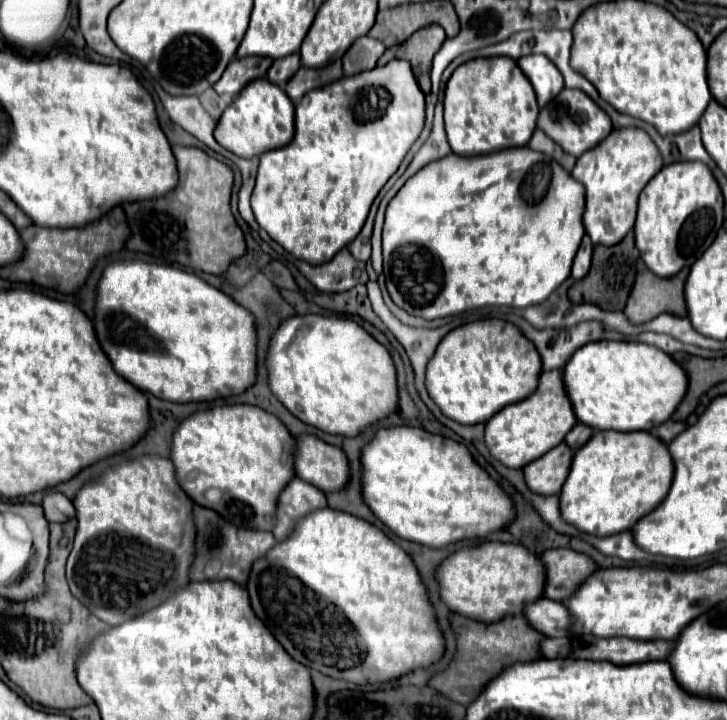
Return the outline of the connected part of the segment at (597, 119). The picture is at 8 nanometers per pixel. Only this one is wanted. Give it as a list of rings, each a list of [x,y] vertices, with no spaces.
[[[563,89],[547,107],[543,107],[539,113],[537,127],[543,129],[545,135],[549,135],[555,143],[559,143],[563,151],[575,157],[595,147],[599,141],[603,141],[613,131],[609,115],[587,93],[579,89]]]

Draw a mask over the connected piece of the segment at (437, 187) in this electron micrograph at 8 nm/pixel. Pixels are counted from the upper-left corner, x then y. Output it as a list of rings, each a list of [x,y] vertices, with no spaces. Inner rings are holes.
[[[529,147],[477,157],[451,153],[419,169],[389,201],[383,225],[383,273],[391,299],[423,319],[485,305],[527,307],[545,301],[569,277],[583,235],[583,185],[575,183],[555,159]]]

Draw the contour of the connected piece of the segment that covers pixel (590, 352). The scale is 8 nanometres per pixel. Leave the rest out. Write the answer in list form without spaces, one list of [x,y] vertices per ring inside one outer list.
[[[639,341],[587,343],[563,367],[577,419],[593,429],[651,431],[665,423],[687,391],[687,373],[665,351]]]

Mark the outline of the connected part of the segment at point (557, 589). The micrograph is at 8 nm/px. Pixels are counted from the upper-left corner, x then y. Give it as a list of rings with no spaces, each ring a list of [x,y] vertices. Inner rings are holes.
[[[549,549],[541,555],[547,569],[545,597],[553,601],[563,601],[593,569],[599,569],[597,563],[573,549]]]

